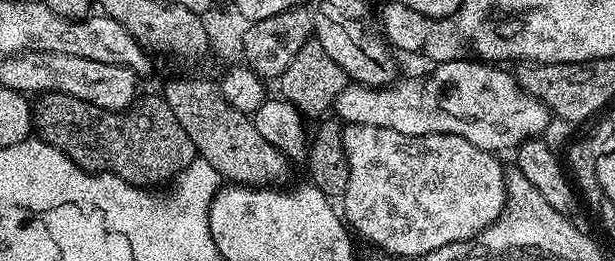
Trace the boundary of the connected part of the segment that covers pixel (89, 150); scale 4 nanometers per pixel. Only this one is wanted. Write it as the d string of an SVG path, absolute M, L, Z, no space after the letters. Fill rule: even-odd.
M50 92L36 99L33 120L36 133L42 142L59 148L81 170L91 174L113 174L130 182L132 186L157 188L160 182L172 183L177 175L185 173L185 169L198 157L195 144L191 144L191 136L183 132L183 124L175 120L175 112L166 104L164 97L142 97L128 112L104 110L95 104L87 104L75 96Z

